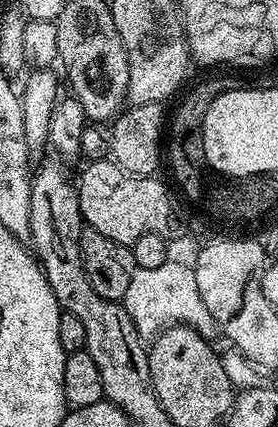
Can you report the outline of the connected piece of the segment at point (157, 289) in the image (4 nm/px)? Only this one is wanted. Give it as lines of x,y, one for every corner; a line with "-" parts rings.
175,259
161,263
161,267
145,267
135,269
133,279
129,279
129,288
125,290
122,305
133,319
133,327
137,327
139,336
144,339
154,338
169,325
190,325
191,328
208,339
214,338
217,326
209,307
205,307
205,299
201,299
201,291
197,291
197,279
194,268
190,264
182,265

